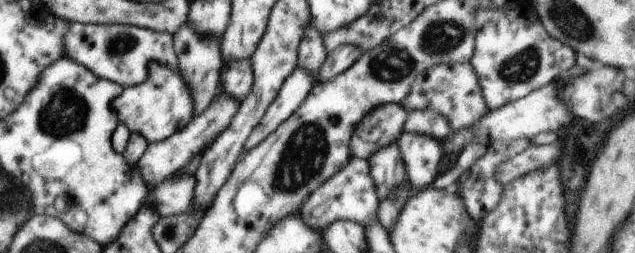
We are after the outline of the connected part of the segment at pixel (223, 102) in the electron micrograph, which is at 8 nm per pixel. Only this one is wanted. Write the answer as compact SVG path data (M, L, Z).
M222 92L220 96L215 96L210 102L210 108L206 108L200 116L193 116L184 129L172 134L164 142L150 144L148 150L142 154L137 163L146 185L150 188L154 184L160 184L162 180L167 180L178 173L178 170L186 168L196 156L201 156L202 152L212 145L216 138L230 126L232 118L236 116L239 108L240 102L236 98L232 98L226 92Z

